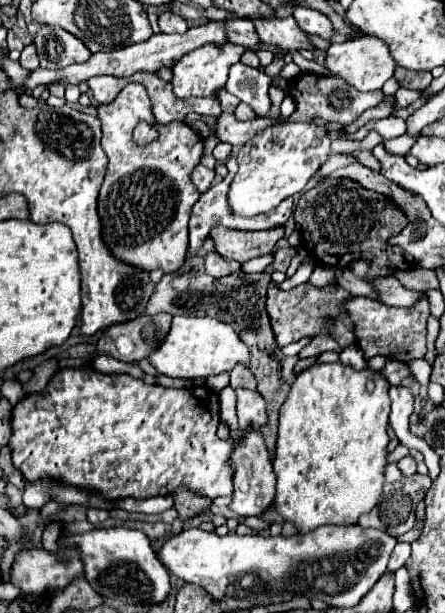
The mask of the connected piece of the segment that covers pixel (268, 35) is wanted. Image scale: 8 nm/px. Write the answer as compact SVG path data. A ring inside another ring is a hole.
M294 17L286 19L252 19L254 27L258 31L260 41L278 45L284 51L294 51L294 49L314 49L314 45L306 39L306 35L300 31L296 25Z

